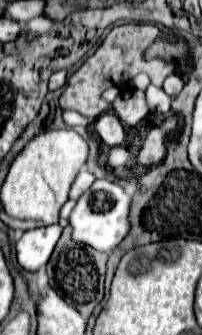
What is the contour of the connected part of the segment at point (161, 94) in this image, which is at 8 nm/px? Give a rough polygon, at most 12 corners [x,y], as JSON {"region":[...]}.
{"region":[[150,84],[144,90],[150,112],[168,114],[172,96]]}

